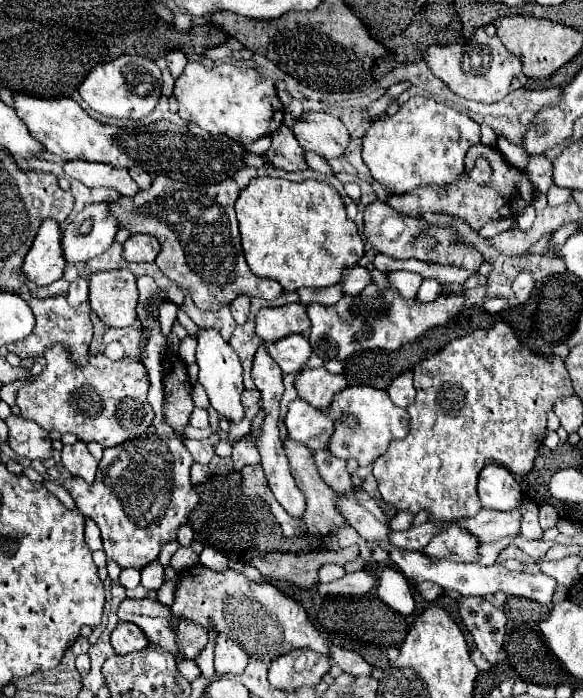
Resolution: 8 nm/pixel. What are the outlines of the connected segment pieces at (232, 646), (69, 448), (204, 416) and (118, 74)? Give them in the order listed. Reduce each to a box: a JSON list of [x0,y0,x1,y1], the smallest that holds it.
[[214,633,248,675],[62,441,98,483],[190,407,208,429],[80,55,162,119]]

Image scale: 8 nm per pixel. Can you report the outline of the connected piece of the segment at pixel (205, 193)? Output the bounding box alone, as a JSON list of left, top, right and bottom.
[110,175,284,311]

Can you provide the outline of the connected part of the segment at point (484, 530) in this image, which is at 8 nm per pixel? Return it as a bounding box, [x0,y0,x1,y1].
[458,509,522,543]

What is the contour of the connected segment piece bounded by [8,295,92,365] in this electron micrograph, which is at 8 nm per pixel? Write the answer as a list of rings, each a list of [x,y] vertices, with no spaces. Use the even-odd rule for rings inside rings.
[[[58,295],[58,297],[52,297],[52,299],[46,299],[46,303],[38,305],[38,309],[34,309],[36,313],[42,311],[42,315],[34,315],[36,317],[36,327],[34,331],[28,335],[28,339],[24,341],[18,341],[18,343],[12,343],[8,345],[8,351],[10,353],[16,353],[18,357],[40,357],[44,353],[46,347],[54,345],[54,343],[68,343],[74,351],[82,351],[82,357],[74,357],[74,361],[78,365],[86,365],[88,363],[88,345],[90,345],[90,339],[92,339],[92,321],[90,321],[90,305],[88,301],[78,305],[78,307],[72,307],[64,295]],[[52,301],[52,311],[46,311],[46,303]]]

